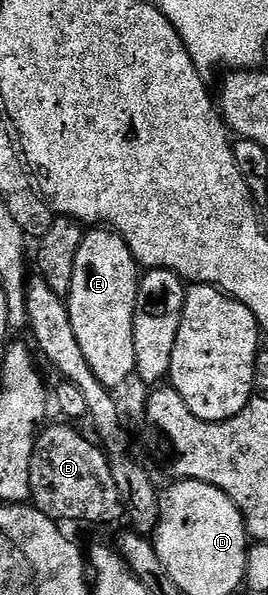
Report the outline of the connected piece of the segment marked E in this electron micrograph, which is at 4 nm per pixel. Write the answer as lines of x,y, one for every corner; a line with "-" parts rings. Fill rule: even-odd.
92,226
85,231
82,246
78,246
78,258
74,258
74,278
66,299
71,325
86,360
96,377
113,390
133,379
136,370
134,318
141,275
141,265
136,263
119,232
108,226

